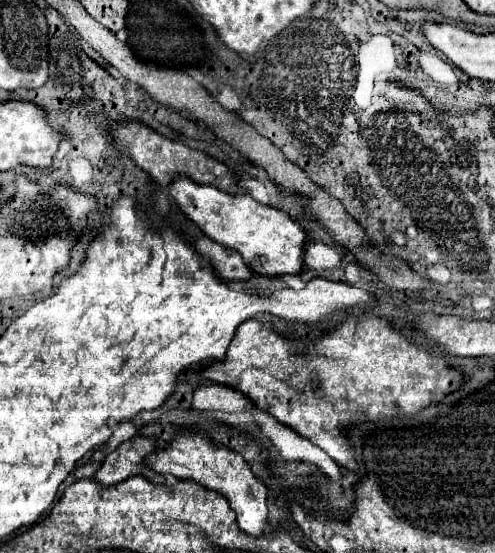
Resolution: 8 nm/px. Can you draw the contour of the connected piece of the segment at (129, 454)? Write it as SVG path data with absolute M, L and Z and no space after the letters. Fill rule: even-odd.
M134 436L122 442L114 452L108 454L108 460L96 470L92 480L102 486L114 486L134 474L140 474L154 484L164 484L164 476L160 476L158 472L152 474L152 468L144 466L144 456L148 456L154 448L154 440L142 436Z

